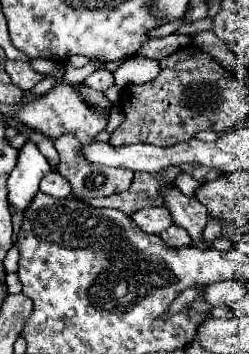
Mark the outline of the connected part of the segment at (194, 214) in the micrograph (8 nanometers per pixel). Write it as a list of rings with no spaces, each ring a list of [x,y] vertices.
[[[173,186],[165,190],[165,206],[173,216],[173,222],[189,232],[193,246],[207,246],[203,240],[203,228],[207,224],[209,212],[197,198],[187,198]]]

